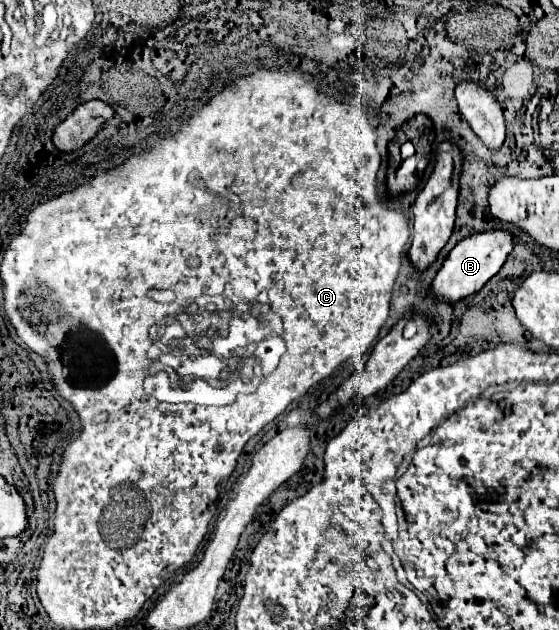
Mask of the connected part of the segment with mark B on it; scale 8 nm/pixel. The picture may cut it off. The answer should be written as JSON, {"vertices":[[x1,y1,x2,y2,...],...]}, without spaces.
{"vertices":[[486,230,460,240,444,260,440,272,436,274,432,282,432,292,448,302,456,302,478,292,494,274,498,274,512,248,514,248,514,234,506,230]]}

